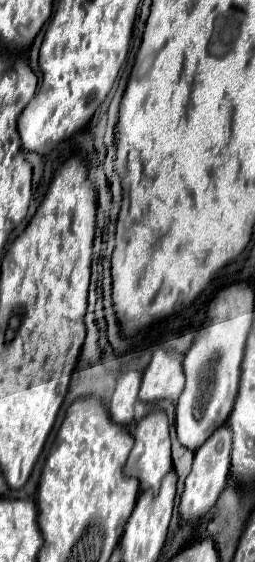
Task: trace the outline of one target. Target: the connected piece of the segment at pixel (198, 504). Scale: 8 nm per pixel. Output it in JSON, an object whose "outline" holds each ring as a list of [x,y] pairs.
{"outline":[[[222,425],[220,429],[216,429],[204,441],[204,445],[200,449],[194,451],[194,465],[192,465],[190,475],[186,477],[186,487],[184,487],[182,501],[180,501],[182,521],[198,519],[198,517],[206,515],[214,507],[220,491],[226,487],[226,479],[228,479],[228,471],[230,471],[230,449],[232,449],[230,427]]]}

